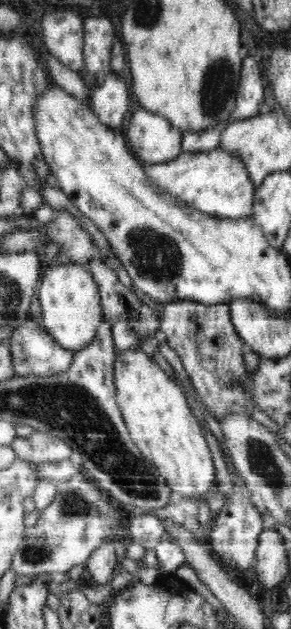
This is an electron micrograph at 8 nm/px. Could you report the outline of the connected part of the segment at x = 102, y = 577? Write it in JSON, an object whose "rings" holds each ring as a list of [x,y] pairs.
{"rings":[[[106,540],[90,554],[85,567],[95,585],[105,587],[114,577],[114,572],[117,571],[116,564],[116,553],[112,540]]]}

